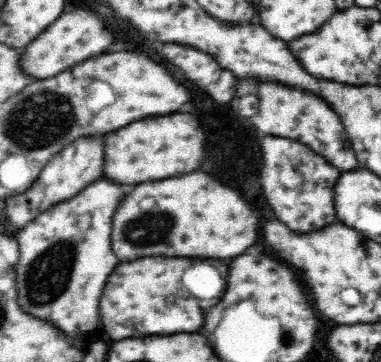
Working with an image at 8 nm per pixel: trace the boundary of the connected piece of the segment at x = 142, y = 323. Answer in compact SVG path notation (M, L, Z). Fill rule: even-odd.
M142 258L120 264L110 276L100 302L102 322L110 338L126 340L158 334L166 336L178 332L198 332L206 322L206 312L214 308L220 298L200 300L190 296L182 282L182 274L188 264L190 258Z

